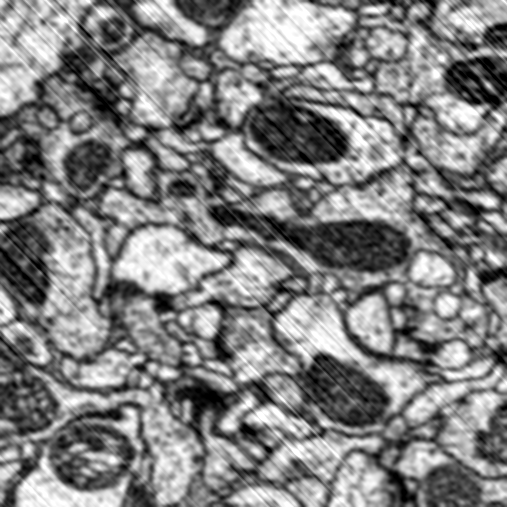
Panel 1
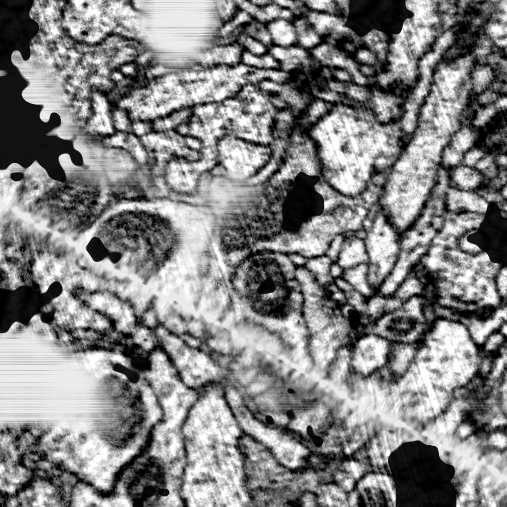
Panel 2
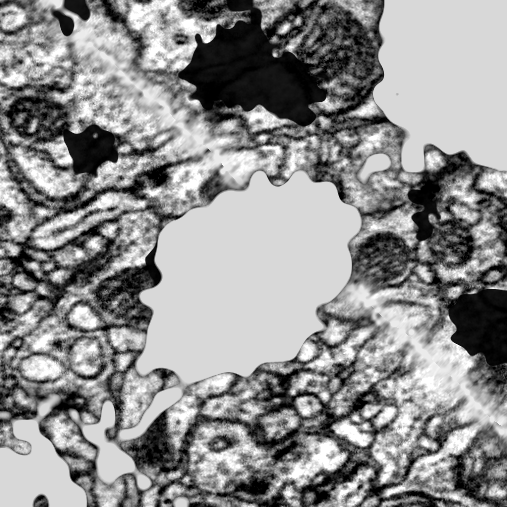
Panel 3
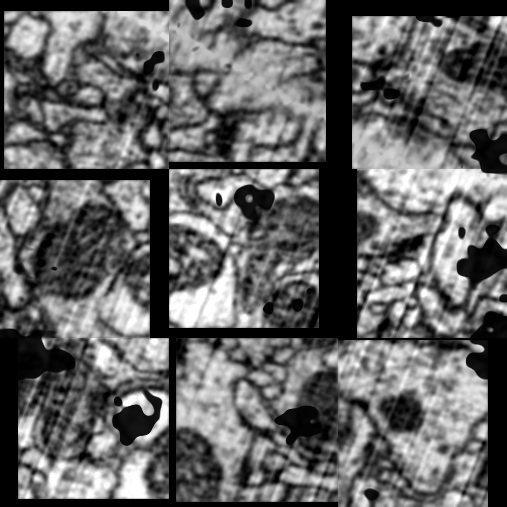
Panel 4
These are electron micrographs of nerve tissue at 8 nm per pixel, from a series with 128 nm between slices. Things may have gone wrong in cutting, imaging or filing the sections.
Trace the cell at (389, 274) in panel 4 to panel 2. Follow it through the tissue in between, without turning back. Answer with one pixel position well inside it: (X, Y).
(353, 253)

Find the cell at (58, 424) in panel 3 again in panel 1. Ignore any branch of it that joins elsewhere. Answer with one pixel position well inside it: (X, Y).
(422, 409)

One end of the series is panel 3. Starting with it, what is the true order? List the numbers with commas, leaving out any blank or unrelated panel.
3, 1, 4, 2

